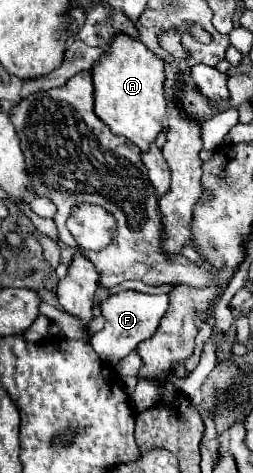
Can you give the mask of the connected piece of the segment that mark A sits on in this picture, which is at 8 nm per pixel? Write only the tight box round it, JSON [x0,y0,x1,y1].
[92,33,168,151]

